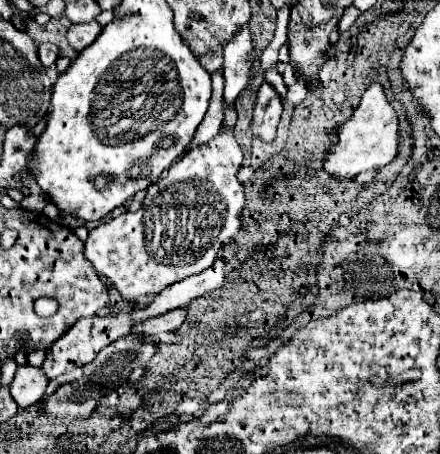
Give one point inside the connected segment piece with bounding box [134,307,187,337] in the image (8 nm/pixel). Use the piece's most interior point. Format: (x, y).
(171, 321)

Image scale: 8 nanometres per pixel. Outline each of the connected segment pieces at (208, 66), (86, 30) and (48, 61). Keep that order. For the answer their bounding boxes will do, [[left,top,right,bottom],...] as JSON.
[[200,47,222,71],[68,21,102,51],[38,43,58,67]]

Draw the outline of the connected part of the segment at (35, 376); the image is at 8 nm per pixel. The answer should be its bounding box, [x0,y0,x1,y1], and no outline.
[10,365,48,413]

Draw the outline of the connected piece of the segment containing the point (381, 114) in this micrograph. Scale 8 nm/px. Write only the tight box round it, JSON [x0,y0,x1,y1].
[324,83,400,179]

